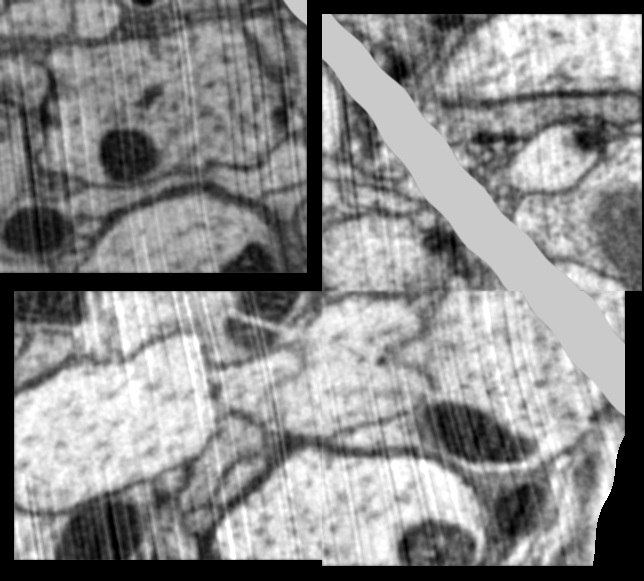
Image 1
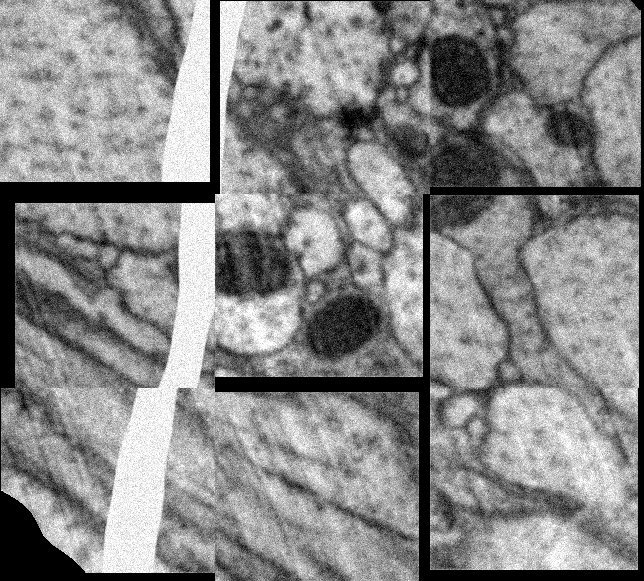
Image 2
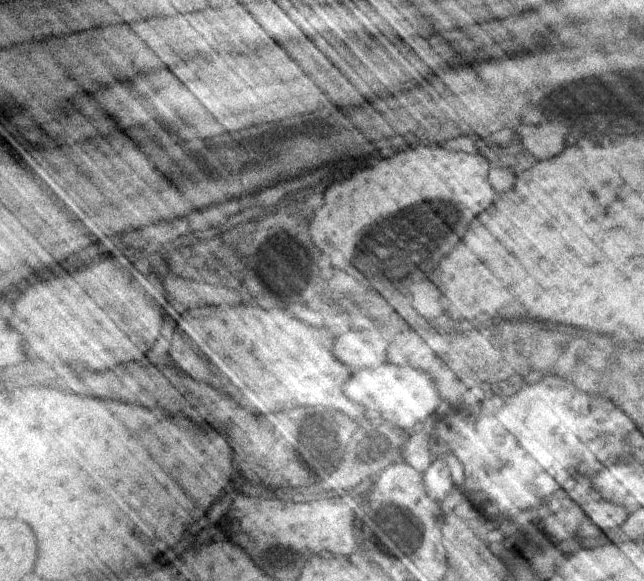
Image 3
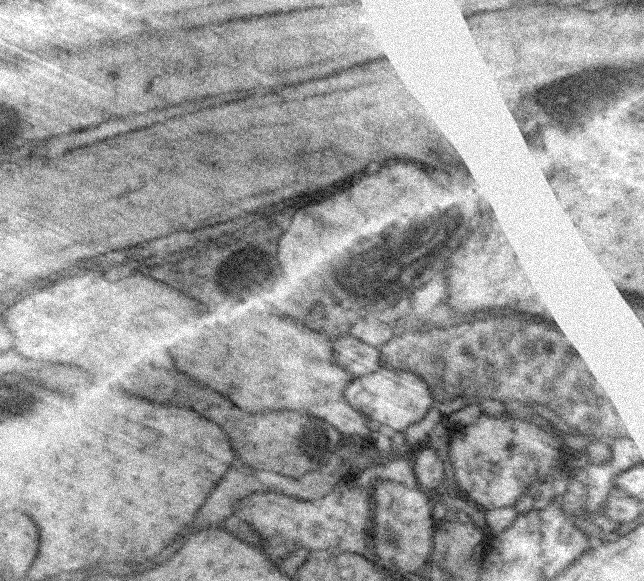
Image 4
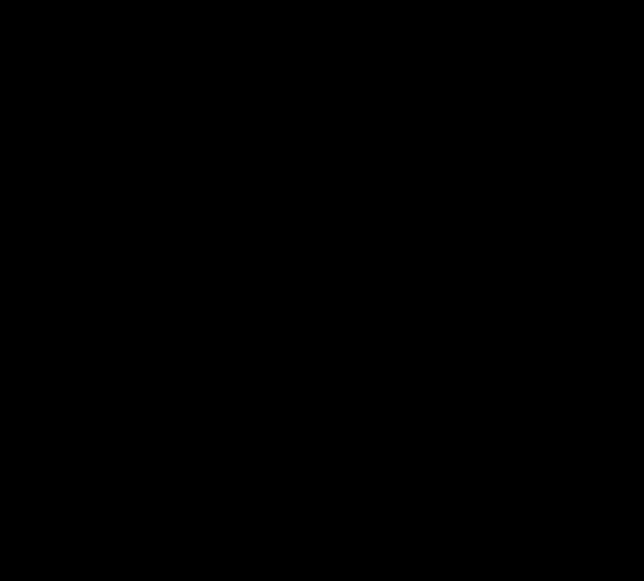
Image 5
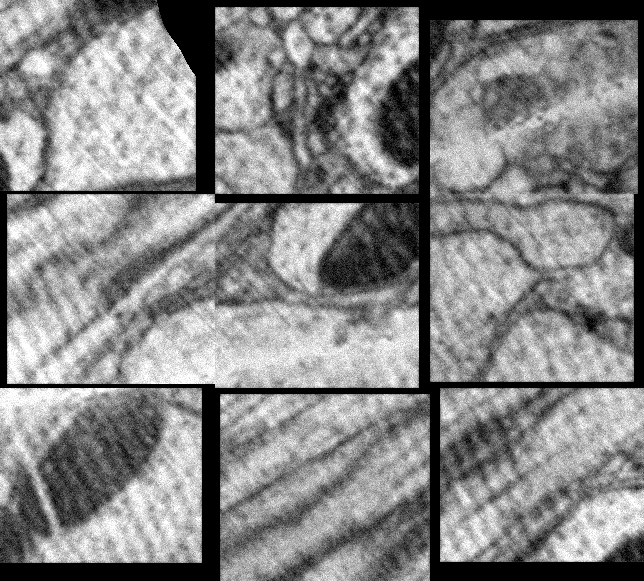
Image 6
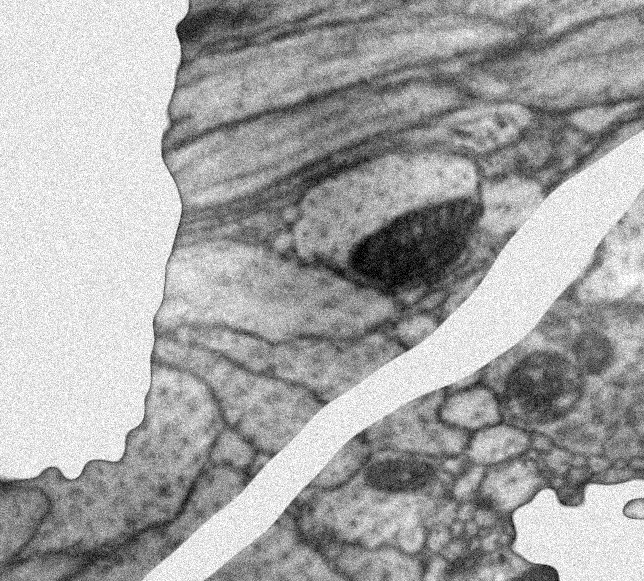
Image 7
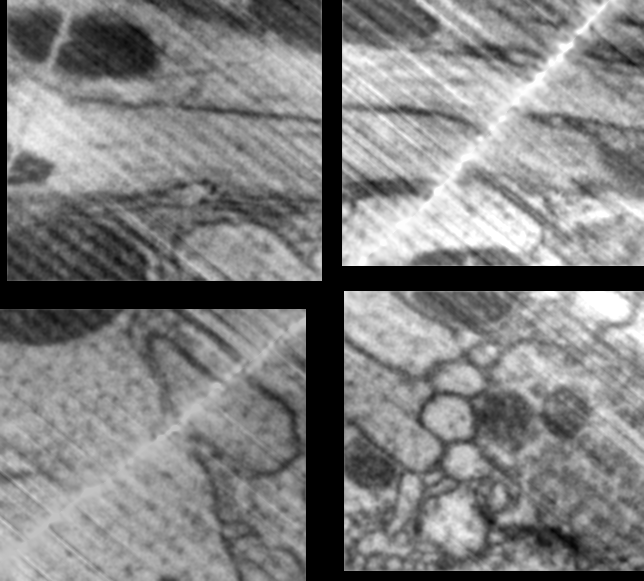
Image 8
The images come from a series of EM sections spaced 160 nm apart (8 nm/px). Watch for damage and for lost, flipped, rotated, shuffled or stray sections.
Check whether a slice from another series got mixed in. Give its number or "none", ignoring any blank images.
1

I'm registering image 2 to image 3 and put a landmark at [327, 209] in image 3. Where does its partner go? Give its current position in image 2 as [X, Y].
[269, 336]

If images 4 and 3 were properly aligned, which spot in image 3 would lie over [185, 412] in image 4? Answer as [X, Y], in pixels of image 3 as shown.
[191, 409]

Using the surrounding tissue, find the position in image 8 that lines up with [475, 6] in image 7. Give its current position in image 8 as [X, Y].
[603, 65]

